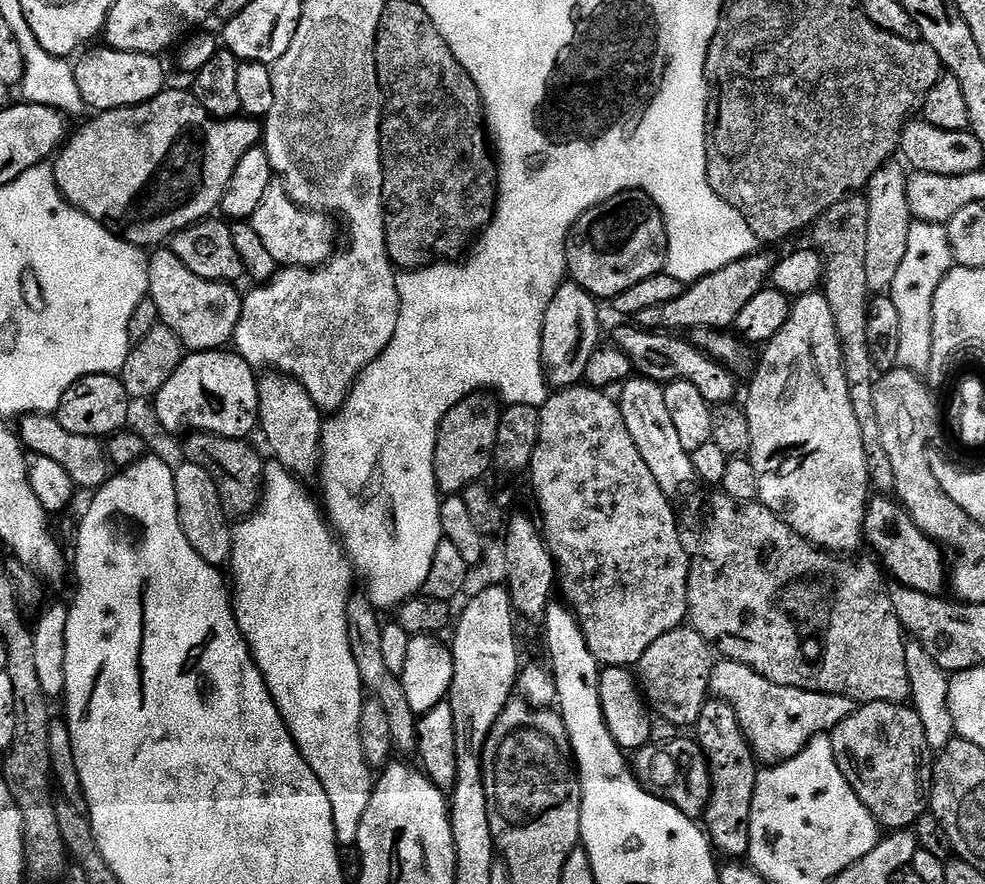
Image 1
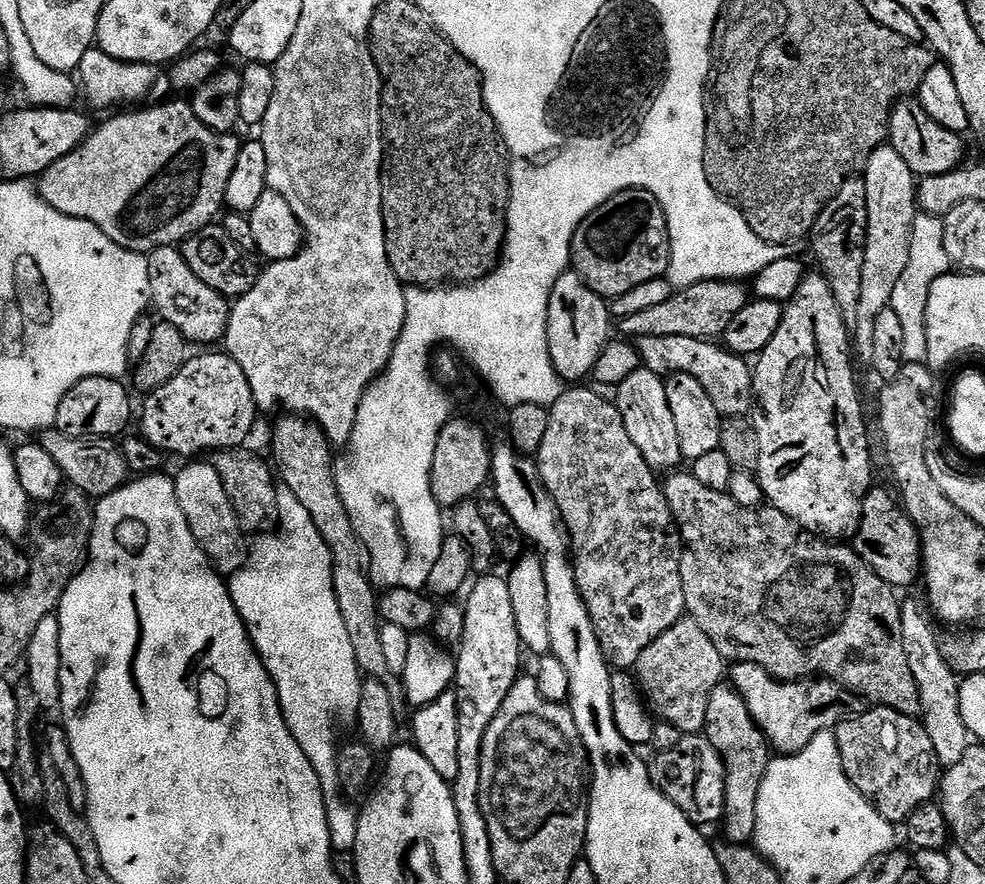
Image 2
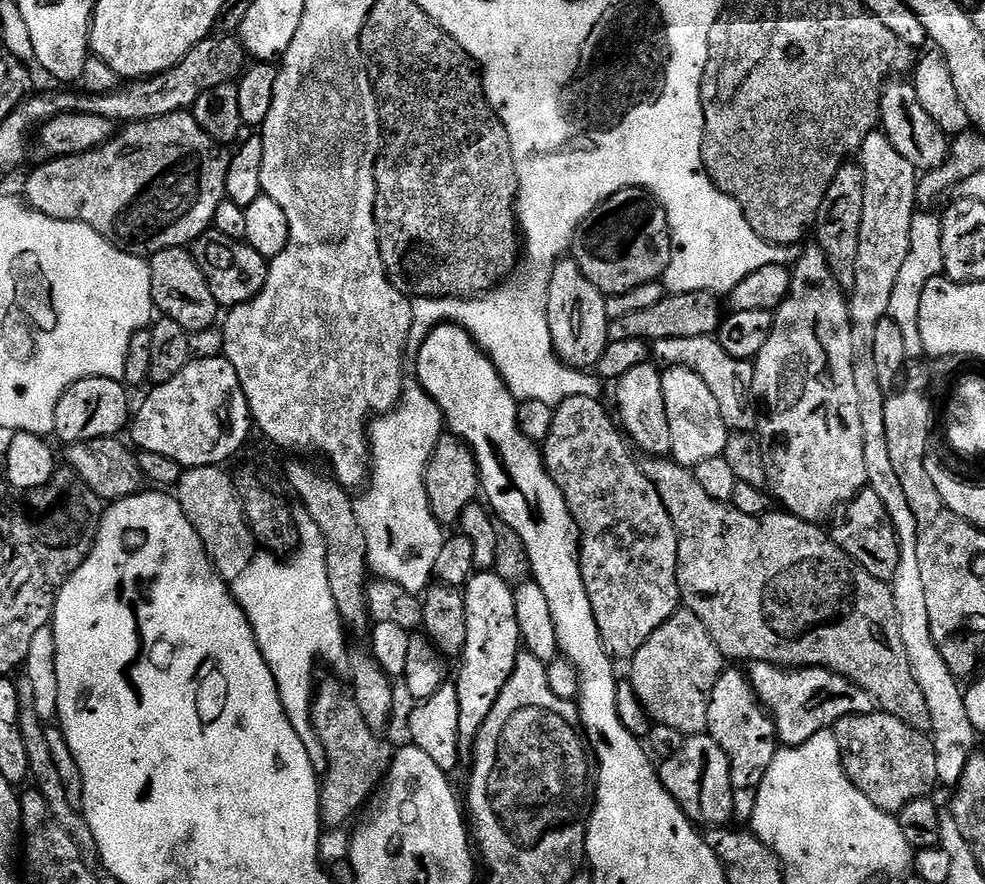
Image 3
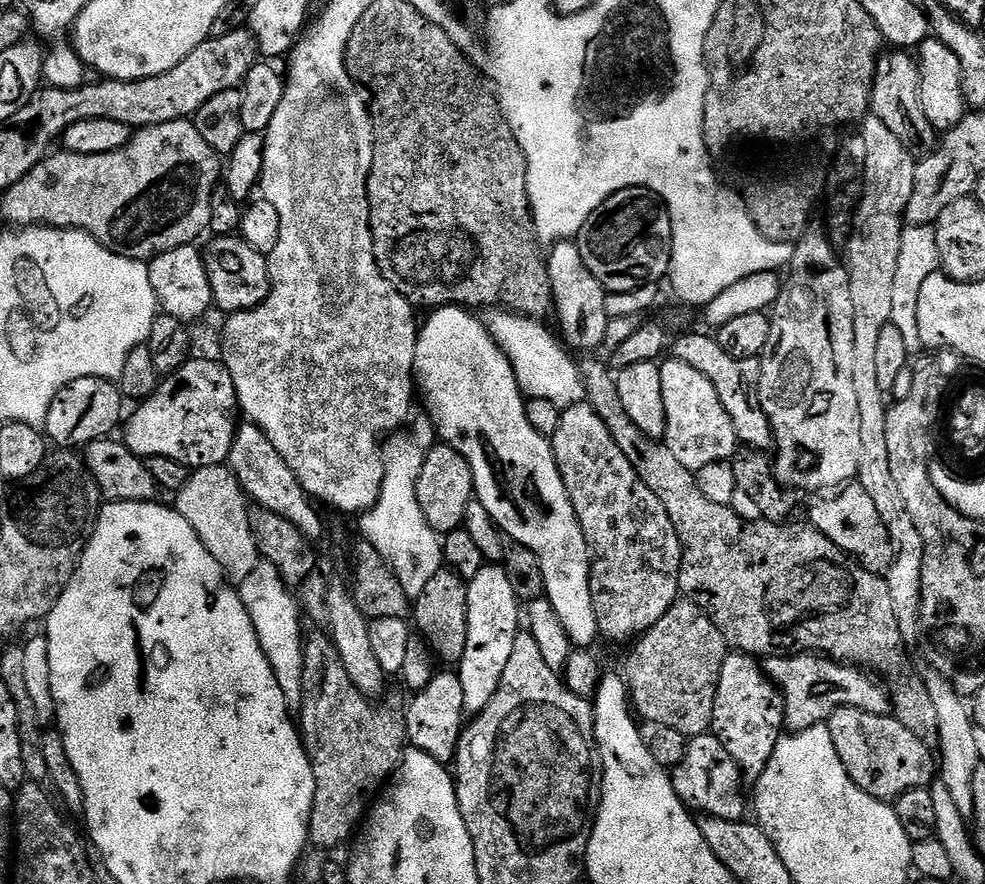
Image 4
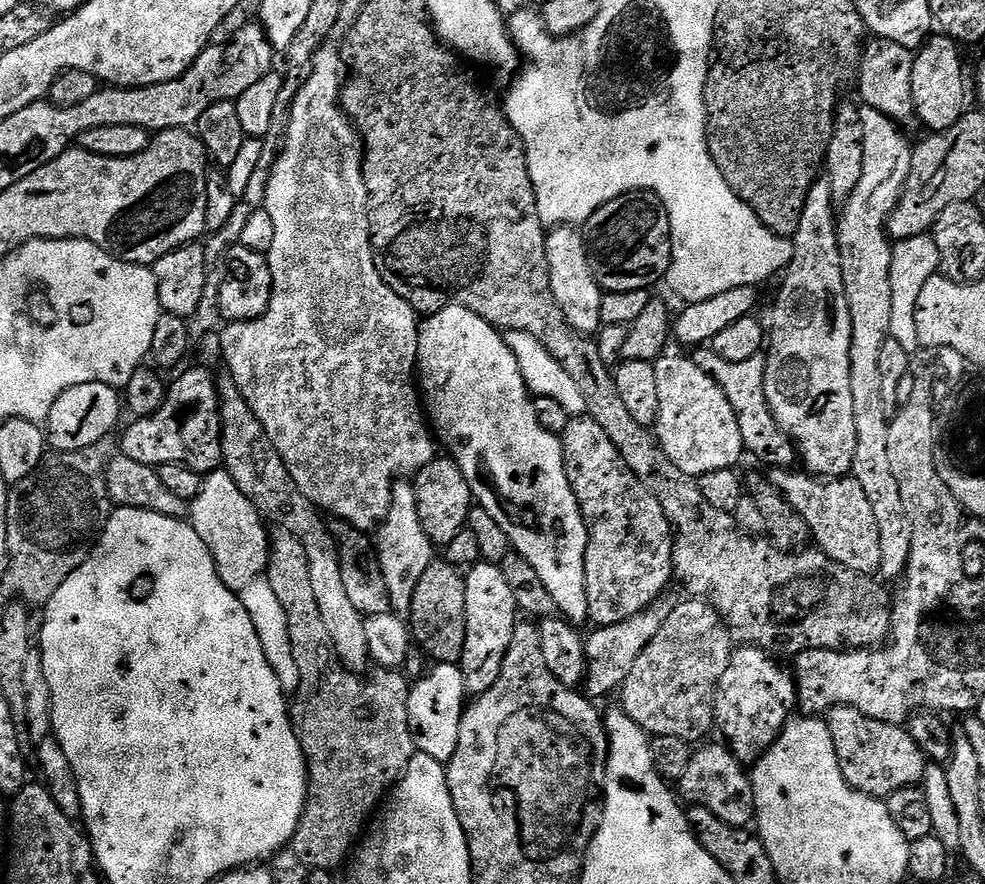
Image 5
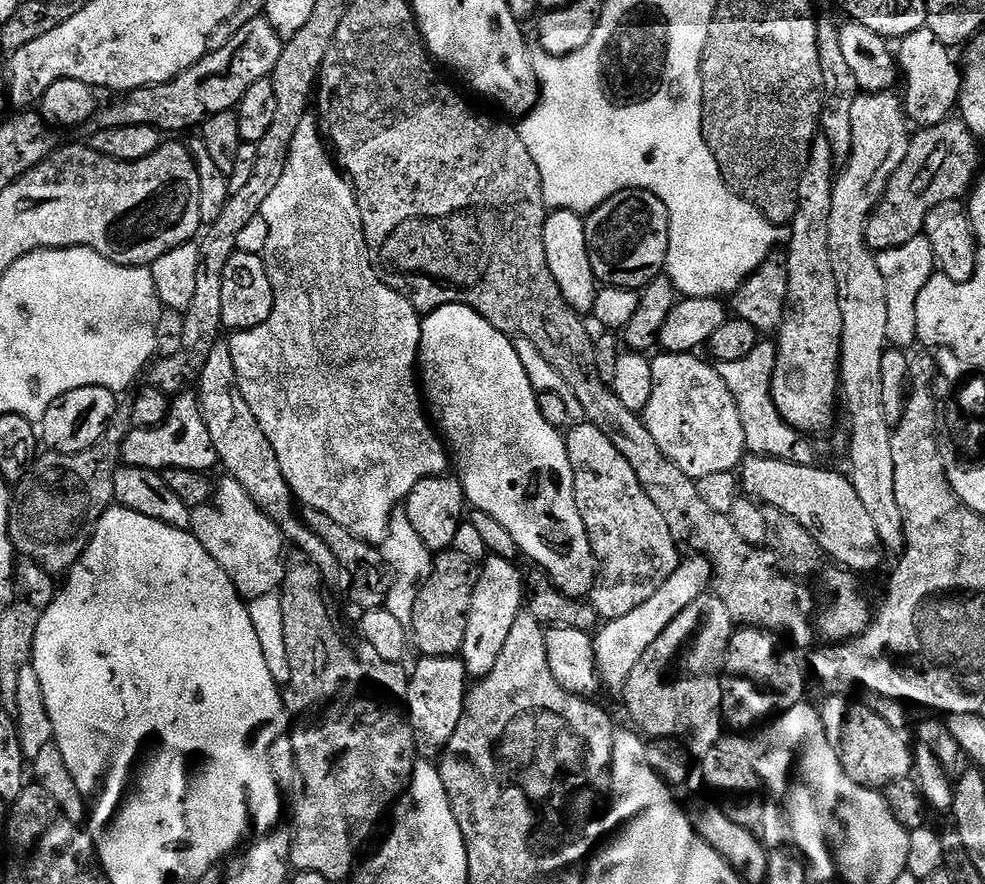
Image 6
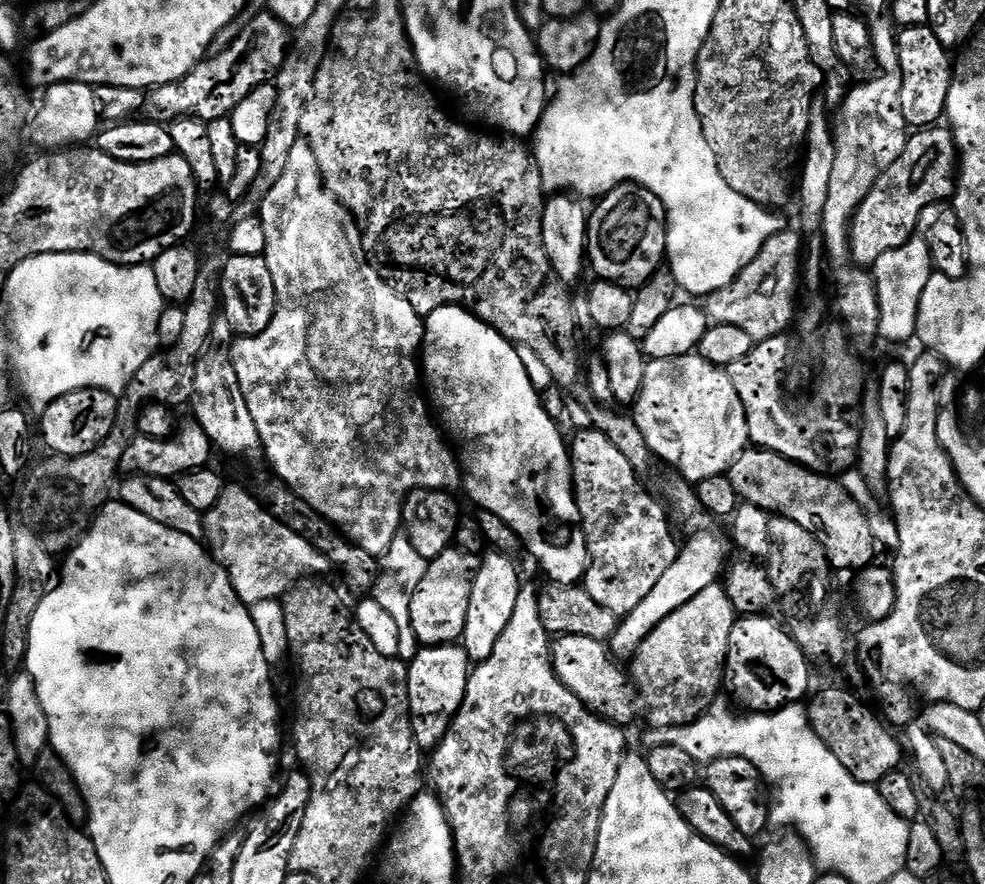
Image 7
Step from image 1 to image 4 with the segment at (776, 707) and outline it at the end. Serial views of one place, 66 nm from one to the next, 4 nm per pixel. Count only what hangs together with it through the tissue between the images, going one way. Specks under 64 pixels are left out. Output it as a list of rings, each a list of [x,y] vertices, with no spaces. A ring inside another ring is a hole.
[[[819,654],[770,656],[763,661],[762,667],[784,695],[784,722],[789,733],[810,730],[810,726],[823,724],[839,708],[861,708],[879,716],[887,716],[893,711],[883,683],[877,682],[867,671],[842,664],[839,660],[830,660]]]

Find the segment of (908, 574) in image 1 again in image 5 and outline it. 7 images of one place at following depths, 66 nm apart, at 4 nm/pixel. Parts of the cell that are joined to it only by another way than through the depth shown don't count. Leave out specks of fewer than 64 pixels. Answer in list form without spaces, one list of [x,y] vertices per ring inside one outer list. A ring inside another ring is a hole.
[[[773,468],[770,483],[784,495],[790,506],[794,506],[794,510],[798,510],[798,514],[802,514],[811,539],[820,551],[834,562],[850,566],[850,570],[858,570],[863,576],[879,573],[882,566],[882,538],[878,534],[878,522],[874,522],[874,510],[866,498],[866,490],[858,486],[851,474],[839,478],[821,478],[804,470],[796,471]]]

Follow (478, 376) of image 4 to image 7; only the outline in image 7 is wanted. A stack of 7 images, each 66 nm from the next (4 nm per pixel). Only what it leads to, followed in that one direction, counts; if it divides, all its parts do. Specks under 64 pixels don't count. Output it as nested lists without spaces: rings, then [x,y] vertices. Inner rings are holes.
[[[439,308],[426,317],[422,380],[443,431],[458,449],[463,491],[468,491],[477,509],[498,514],[510,530],[520,535],[521,545],[540,563],[551,583],[579,585],[589,571],[590,553],[572,487],[570,448],[565,433],[544,409],[541,393],[526,374],[526,366],[522,366],[517,345],[465,308]]]

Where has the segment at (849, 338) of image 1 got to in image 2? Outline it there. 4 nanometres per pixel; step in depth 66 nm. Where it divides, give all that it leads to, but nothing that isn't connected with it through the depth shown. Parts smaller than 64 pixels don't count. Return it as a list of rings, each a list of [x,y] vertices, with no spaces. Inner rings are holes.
[[[855,176],[848,179],[838,194],[825,204],[822,214],[815,220],[808,235],[808,243],[810,242],[820,266],[820,274],[826,278],[830,290],[833,291],[835,302],[838,303],[843,320],[850,330],[857,326],[867,229],[866,184],[863,177]]]

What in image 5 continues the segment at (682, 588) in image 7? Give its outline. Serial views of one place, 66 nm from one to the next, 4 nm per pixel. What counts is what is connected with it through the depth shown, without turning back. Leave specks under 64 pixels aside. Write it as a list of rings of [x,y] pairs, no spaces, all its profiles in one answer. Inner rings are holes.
[[[665,594],[659,600],[655,600],[645,612],[634,614],[634,618],[626,618],[626,622],[618,622],[614,626],[606,626],[596,630],[592,637],[587,637],[584,645],[584,663],[586,671],[582,681],[582,688],[593,701],[600,702],[603,696],[615,693],[626,682],[626,674],[638,662],[638,654],[650,646],[650,638],[662,630],[662,622],[670,618],[670,614],[676,608],[677,597]]]

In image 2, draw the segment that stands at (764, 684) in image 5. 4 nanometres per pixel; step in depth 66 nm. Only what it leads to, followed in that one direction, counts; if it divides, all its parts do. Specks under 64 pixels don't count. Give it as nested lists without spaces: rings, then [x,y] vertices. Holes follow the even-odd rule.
[[[721,682],[714,690],[714,694],[710,694],[710,706],[706,706],[703,735],[708,737],[708,741],[724,763],[726,806],[722,821],[723,839],[729,844],[748,844],[758,822],[758,790],[768,769],[770,745],[762,730],[754,722],[746,702],[731,683]]]

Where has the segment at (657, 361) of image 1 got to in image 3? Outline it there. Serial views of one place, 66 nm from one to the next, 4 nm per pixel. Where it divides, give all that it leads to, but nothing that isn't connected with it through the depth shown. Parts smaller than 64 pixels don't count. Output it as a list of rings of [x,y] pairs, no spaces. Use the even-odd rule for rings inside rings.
[[[715,335],[696,338],[662,338],[651,345],[650,352],[664,368],[694,370],[694,374],[698,374],[698,378],[702,378],[702,382],[710,386],[714,398],[718,398],[722,418],[732,432],[755,433],[757,431],[758,397],[754,390],[756,366],[753,361],[739,360],[726,354],[726,350],[722,350],[720,341]]]

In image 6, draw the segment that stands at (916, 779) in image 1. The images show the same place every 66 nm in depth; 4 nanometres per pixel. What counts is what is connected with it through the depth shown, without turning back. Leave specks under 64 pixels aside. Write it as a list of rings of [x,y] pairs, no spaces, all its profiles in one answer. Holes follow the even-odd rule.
[[[828,696],[818,711],[826,738],[842,762],[842,770],[858,786],[883,790],[890,782],[907,780],[914,772],[914,744],[904,737],[901,729],[890,726],[874,710],[870,710],[855,698],[846,696]]]

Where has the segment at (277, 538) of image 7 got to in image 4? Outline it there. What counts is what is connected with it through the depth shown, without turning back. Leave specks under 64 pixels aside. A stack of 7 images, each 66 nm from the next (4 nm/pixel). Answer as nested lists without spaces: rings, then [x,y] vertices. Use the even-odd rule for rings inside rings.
[[[224,464],[197,468],[189,475],[186,486],[180,488],[175,496],[176,511],[186,518],[186,522],[190,522],[190,526],[194,526],[194,534],[202,538],[202,546],[210,550],[225,577],[233,585],[243,584],[252,571],[260,567],[262,557],[252,529],[250,501],[232,469]]]

